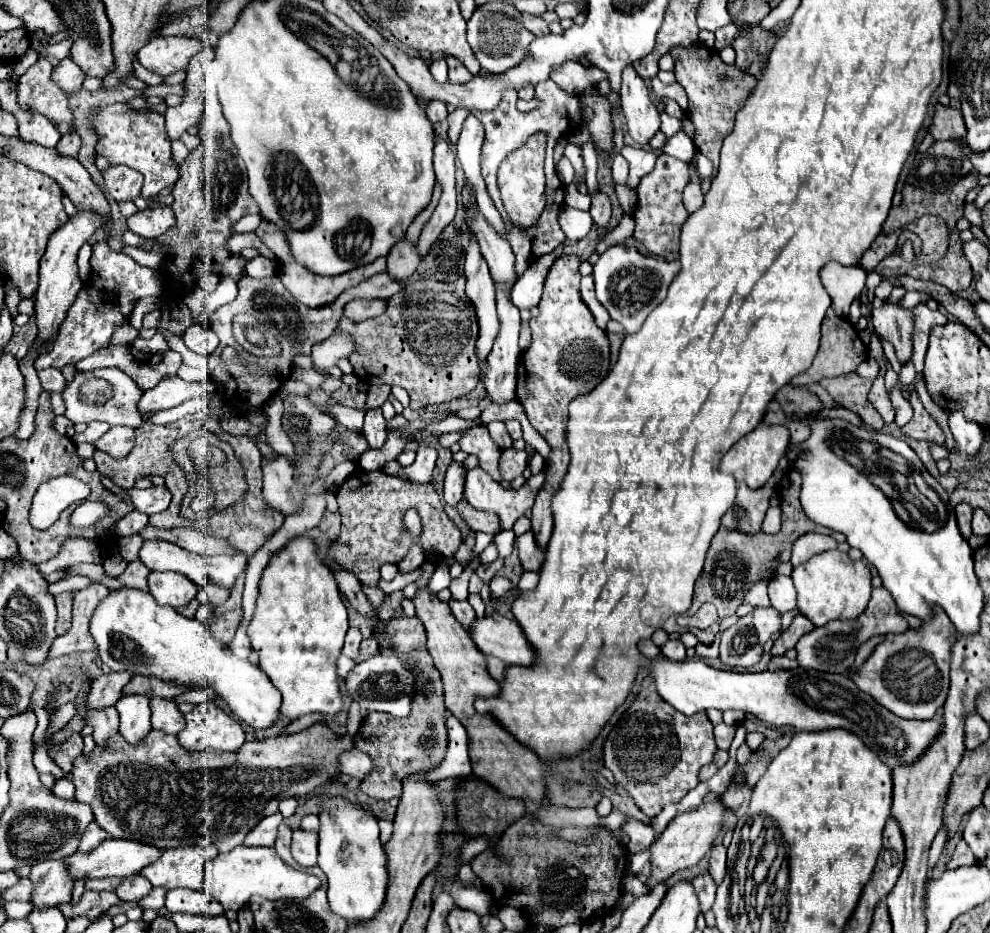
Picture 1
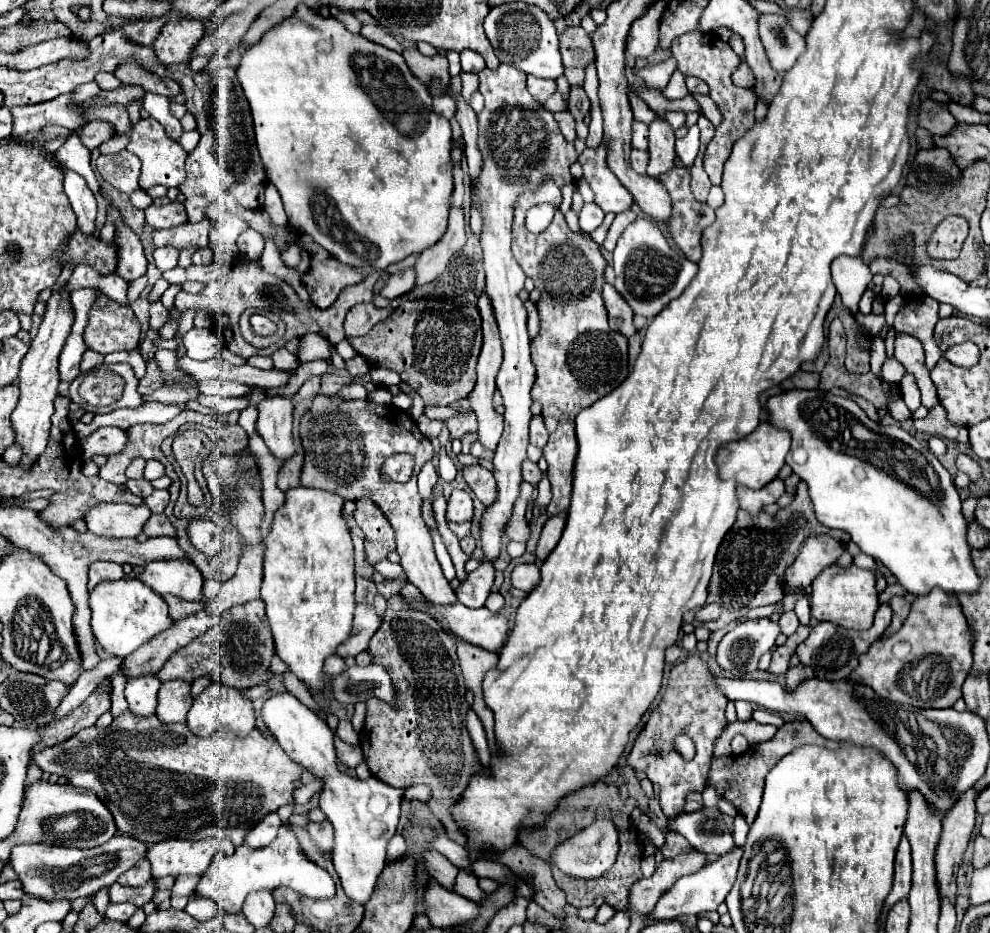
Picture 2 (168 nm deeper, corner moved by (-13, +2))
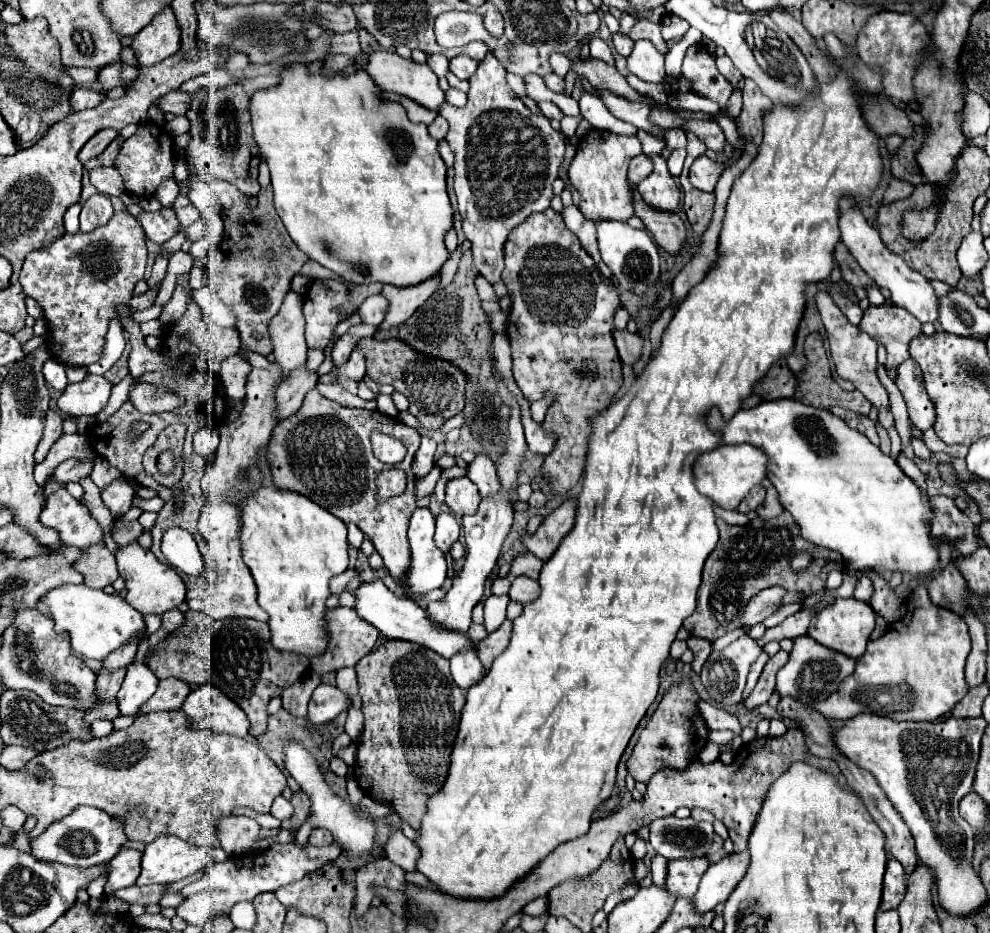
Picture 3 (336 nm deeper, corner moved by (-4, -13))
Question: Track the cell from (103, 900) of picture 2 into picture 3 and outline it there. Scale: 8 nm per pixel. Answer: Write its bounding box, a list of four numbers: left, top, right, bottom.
[88,876,106,898]

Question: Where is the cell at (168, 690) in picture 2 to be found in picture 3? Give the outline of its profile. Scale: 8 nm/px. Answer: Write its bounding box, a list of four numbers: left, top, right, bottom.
[140,678,190,714]

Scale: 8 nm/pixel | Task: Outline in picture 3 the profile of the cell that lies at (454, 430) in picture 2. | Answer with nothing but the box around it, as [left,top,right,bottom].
[412,436,437,476]

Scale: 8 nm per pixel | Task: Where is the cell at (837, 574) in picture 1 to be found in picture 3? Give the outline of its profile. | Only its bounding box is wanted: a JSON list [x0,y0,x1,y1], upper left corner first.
[808,598,876,660]

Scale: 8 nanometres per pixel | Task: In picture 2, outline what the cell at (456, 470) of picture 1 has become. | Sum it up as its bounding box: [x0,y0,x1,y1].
[447,489,473,521]

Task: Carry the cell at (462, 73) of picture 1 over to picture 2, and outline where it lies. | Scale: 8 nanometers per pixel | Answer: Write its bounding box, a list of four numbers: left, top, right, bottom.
[461,51,485,73]

